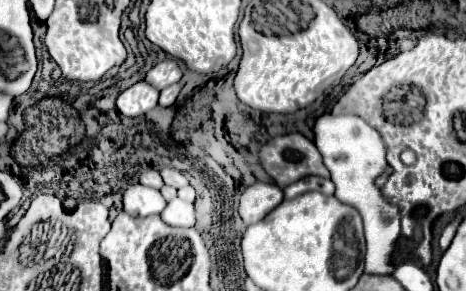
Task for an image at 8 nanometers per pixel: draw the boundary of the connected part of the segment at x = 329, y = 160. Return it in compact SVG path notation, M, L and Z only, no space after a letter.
M325 113L315 121L315 145L323 155L323 163L331 173L331 181L339 191L339 201L351 205L359 211L365 225L367 255L365 273L369 275L393 275L393 253L401 237L401 211L397 205L389 203L375 185L375 179L384 173L388 163L385 159L385 141L377 129L365 123L355 113Z

